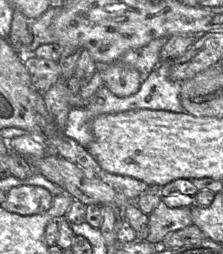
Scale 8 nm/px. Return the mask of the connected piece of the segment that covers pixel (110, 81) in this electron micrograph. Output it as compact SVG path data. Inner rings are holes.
M123 61L98 64L96 72L101 75L107 89L119 98L137 93L143 79L136 68Z

